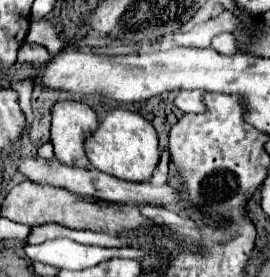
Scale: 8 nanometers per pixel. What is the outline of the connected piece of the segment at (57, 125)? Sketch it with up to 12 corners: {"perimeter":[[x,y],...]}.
{"perimeter":[[81,101],[51,109],[55,157],[87,167],[83,137],[97,113]]}

